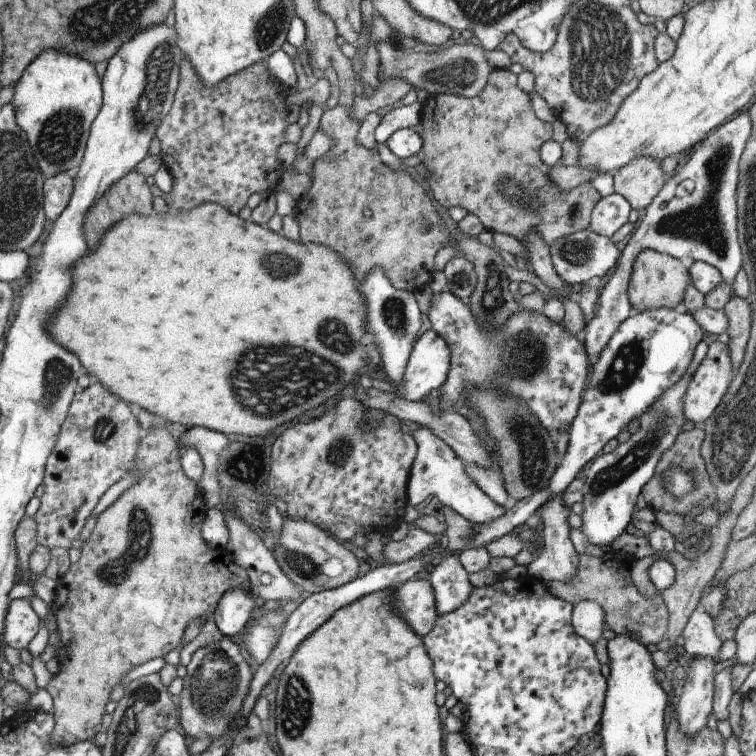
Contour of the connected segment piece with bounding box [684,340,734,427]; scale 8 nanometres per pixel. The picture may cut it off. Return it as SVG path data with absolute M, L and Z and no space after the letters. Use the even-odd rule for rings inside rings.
M714 340L687 389L684 398L687 419L697 427L703 426L728 392L733 376L727 344Z

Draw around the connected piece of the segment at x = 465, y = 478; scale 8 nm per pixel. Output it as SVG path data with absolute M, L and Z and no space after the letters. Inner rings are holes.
M426 425L416 428L412 436L417 444L417 455L407 482L406 502L414 507L428 496L436 496L443 505L448 505L461 517L479 525L490 524L506 514L508 507L499 506L476 485L466 472L464 461L456 456L442 437L436 436Z

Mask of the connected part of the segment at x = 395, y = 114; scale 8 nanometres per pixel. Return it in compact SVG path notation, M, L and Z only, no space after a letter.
M416 101L410 106L396 106L390 108L380 124L375 130L377 144L383 149L388 138L400 130L400 128L412 128L417 124L422 124L422 104Z

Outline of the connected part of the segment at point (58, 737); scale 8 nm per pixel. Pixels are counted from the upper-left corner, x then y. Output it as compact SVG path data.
M166 425L160 426L154 432L145 432L141 439L137 452L137 458L129 472L134 474L146 474L138 484L128 491L124 492L116 502L108 507L98 518L98 522L87 541L81 547L81 557L75 564L71 564L68 572L64 573L60 581L55 586L55 599L53 600L52 609L56 618L56 630L62 635L63 646L61 653L61 667L48 683L47 691L53 700L53 715L55 725L49 737L49 747L54 749L66 749L70 745L82 742L92 741L94 736L102 730L102 718L106 714L106 704L111 700L111 692L116 685L120 685L122 678L126 676L126 672L130 672L132 668L148 662L153 658L165 657L171 650L180 644L184 629L192 618L203 618L206 620L208 612L216 613L216 605L223 597L223 594L232 587L244 585L252 589L247 572L236 562L233 561L232 555L227 548L224 550L211 549L203 539L201 524L207 515L207 503L203 498L202 491L199 486L191 481L183 471L180 464L180 448L179 442L176 441L170 432L166 429Z

